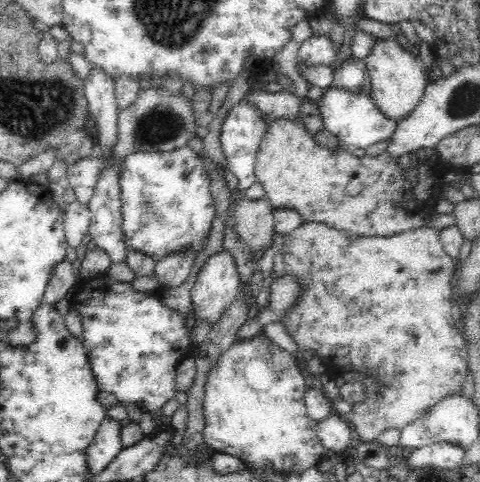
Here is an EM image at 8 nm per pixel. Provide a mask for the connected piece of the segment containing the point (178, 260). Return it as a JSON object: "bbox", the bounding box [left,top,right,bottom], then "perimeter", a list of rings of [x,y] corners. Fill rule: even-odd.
{"bbox":[154,252,195,289],"perimeter":[[[183,252],[160,259],[154,269],[160,287],[173,289],[183,285],[189,277],[195,257],[195,252]]]}

